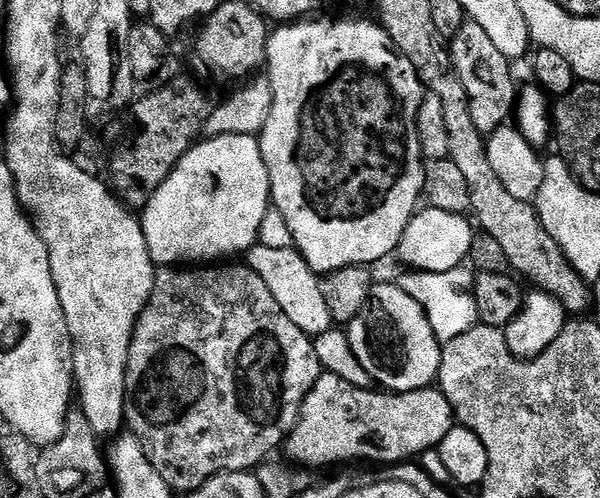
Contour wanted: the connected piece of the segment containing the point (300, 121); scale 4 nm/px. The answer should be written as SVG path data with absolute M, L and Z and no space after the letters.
M308 18L303 22L288 22L271 33L268 37L268 53L266 55L266 79L272 87L272 105L270 118L266 118L266 126L258 133L262 158L266 162L266 170L270 178L272 194L270 197L274 208L281 212L293 235L296 251L306 258L306 262L318 274L337 272L343 268L372 266L375 260L384 260L400 247L400 239L404 236L406 226L418 211L424 191L424 166L426 157L420 144L420 101L422 85L416 76L414 66L392 44L392 39L379 23L368 20L316 20Z

